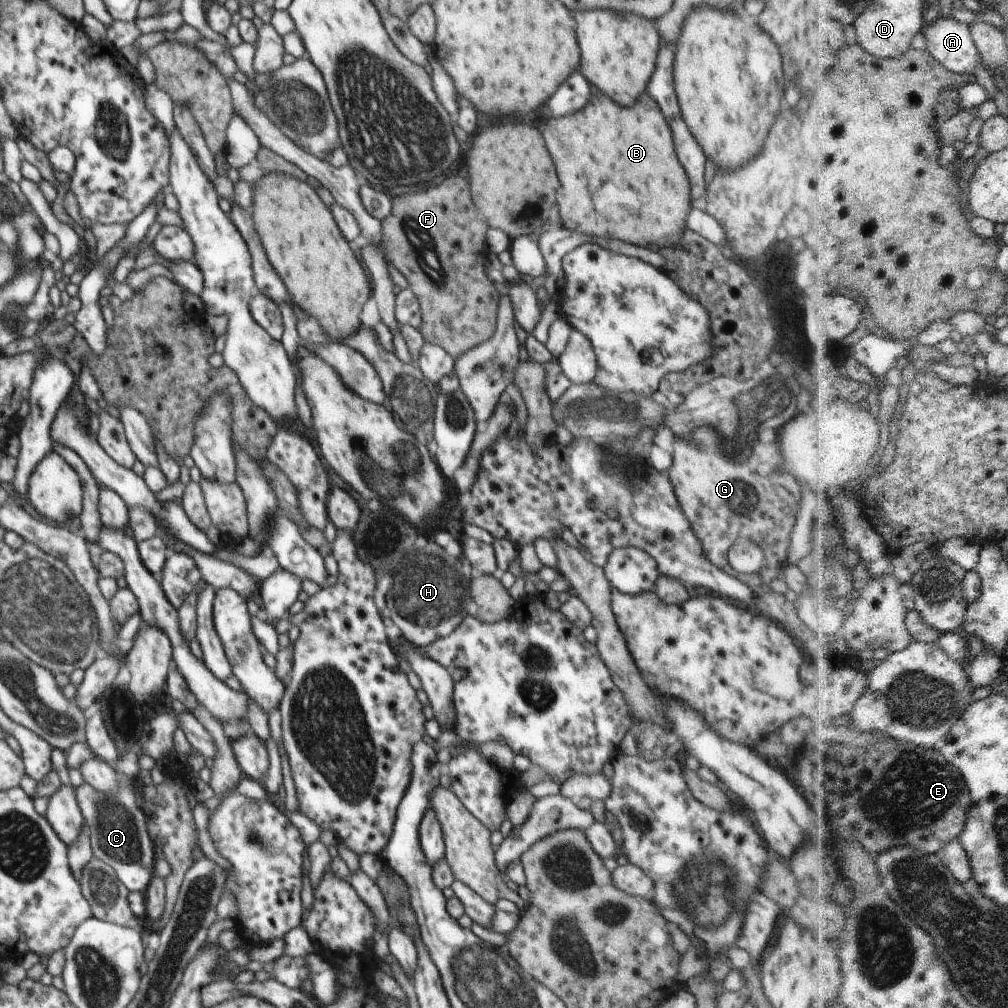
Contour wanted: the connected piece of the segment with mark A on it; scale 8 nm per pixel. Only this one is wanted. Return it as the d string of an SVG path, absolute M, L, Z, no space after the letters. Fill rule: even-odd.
M940 15L922 34L927 39L928 50L954 72L976 75L978 66L985 62L971 24Z

